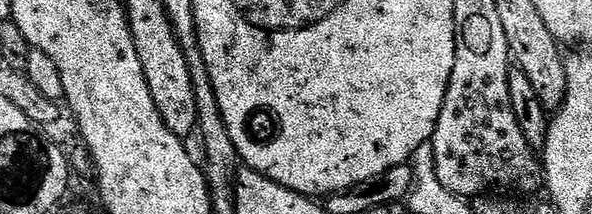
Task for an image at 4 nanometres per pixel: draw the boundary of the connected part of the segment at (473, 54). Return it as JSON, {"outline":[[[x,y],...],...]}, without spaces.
{"outline":[[[480,16],[480,20],[468,20],[468,28],[458,28],[454,70],[442,114],[436,123],[436,132],[430,141],[436,159],[438,182],[442,182],[442,186],[454,194],[473,198],[484,196],[487,192],[532,192],[536,187],[541,187],[544,170],[532,145],[523,137],[518,118],[515,117],[509,71],[510,53],[506,30],[502,30],[502,18]]]}

